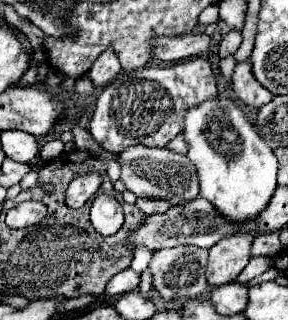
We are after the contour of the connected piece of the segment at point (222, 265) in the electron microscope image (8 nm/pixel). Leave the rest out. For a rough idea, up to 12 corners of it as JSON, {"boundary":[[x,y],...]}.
{"boundary":[[233,234],[209,250],[209,286],[235,282],[251,254],[251,234]]}

